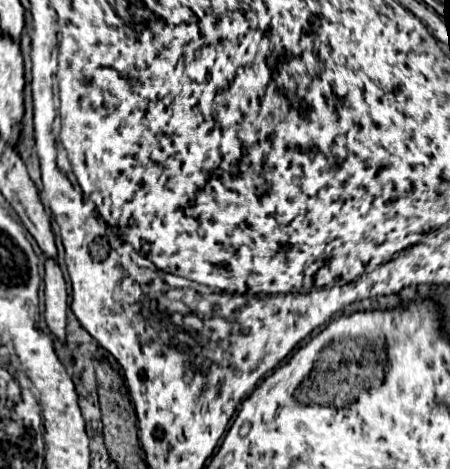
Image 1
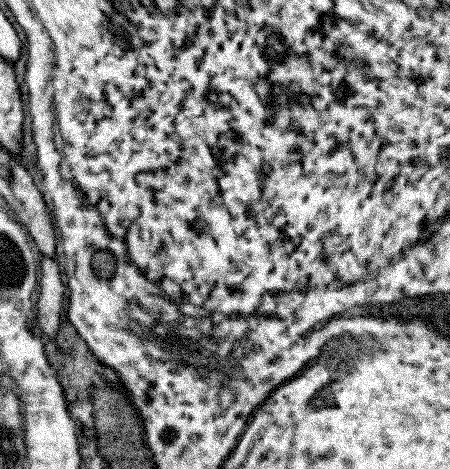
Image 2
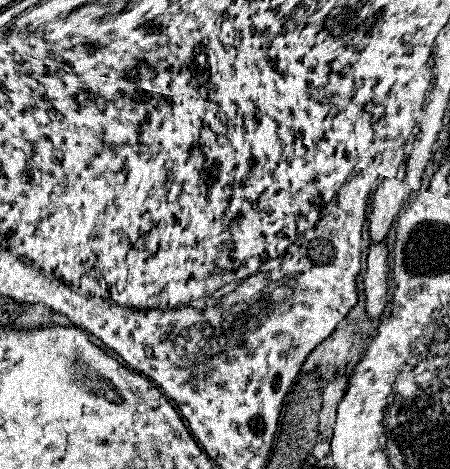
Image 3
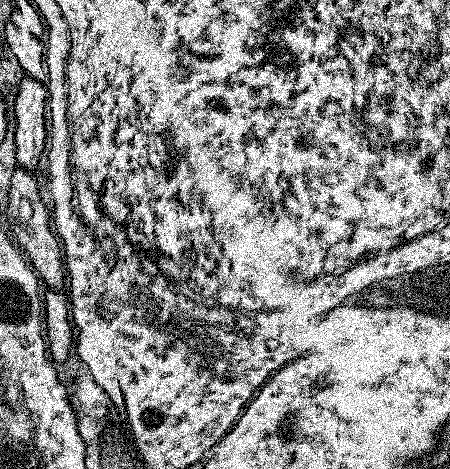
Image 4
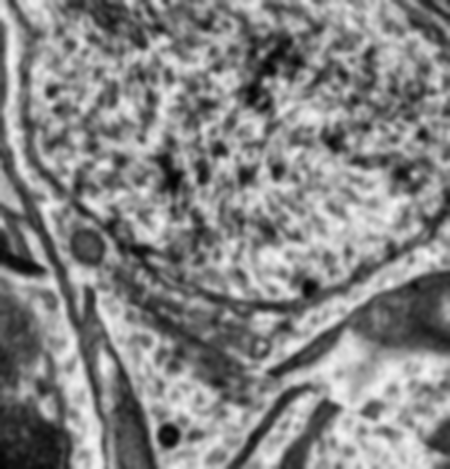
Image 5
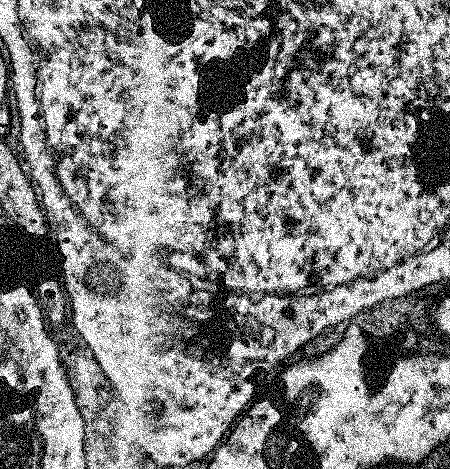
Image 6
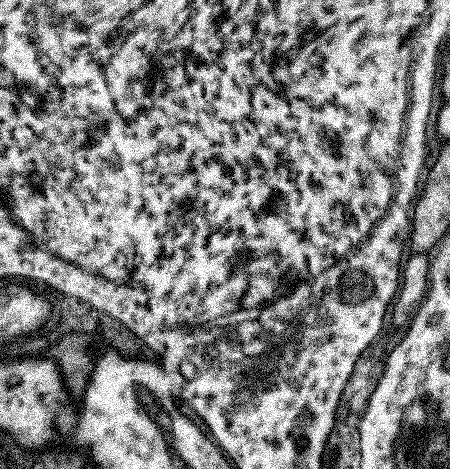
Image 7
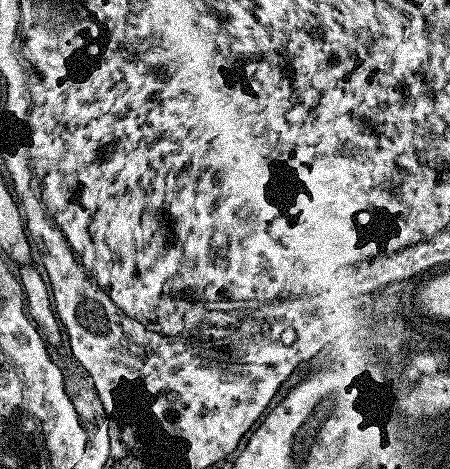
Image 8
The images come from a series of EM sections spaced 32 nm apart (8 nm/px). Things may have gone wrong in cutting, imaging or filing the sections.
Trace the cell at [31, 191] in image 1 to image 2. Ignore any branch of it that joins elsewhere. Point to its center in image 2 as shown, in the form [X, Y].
[23, 198]

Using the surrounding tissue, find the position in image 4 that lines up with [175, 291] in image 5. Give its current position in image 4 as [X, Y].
[199, 307]

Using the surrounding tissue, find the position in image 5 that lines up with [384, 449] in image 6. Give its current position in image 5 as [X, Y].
[392, 463]

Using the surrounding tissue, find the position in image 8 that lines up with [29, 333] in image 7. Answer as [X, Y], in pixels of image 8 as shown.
[441, 316]

